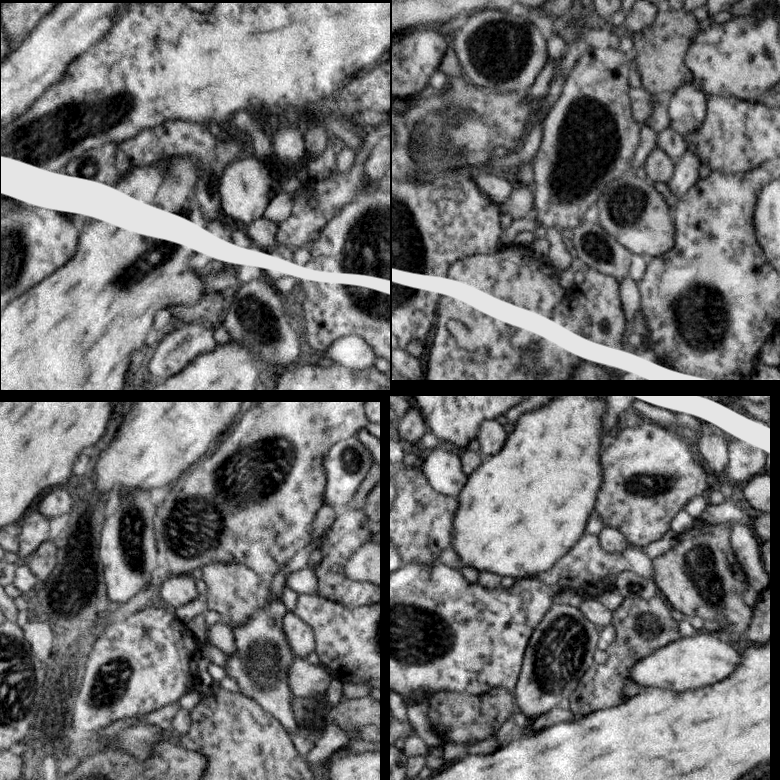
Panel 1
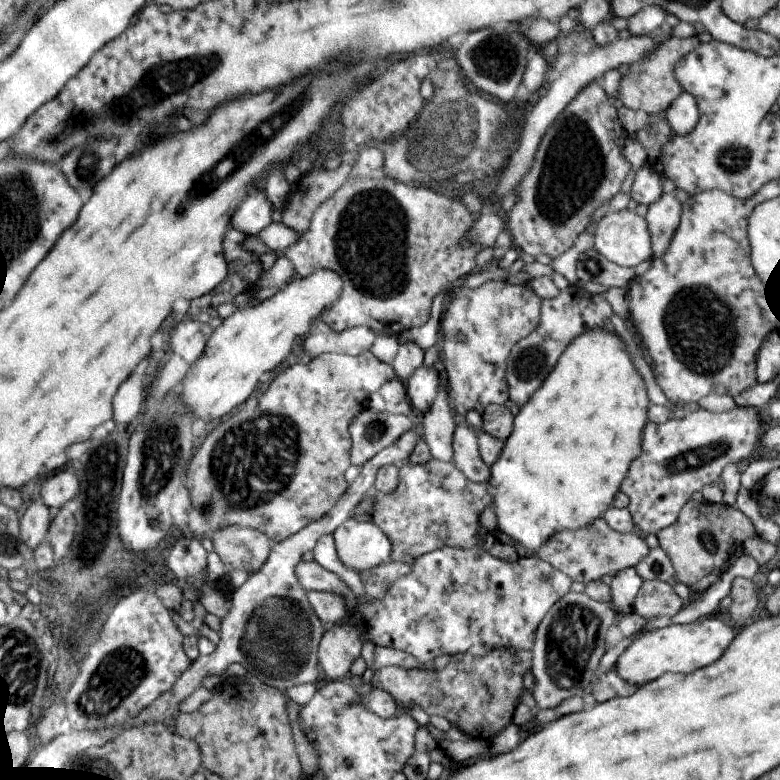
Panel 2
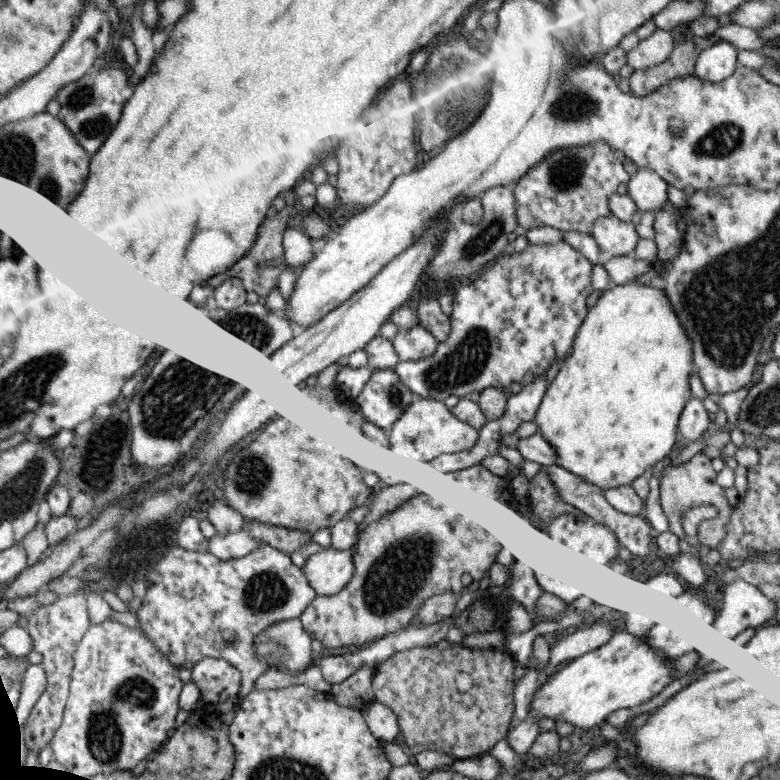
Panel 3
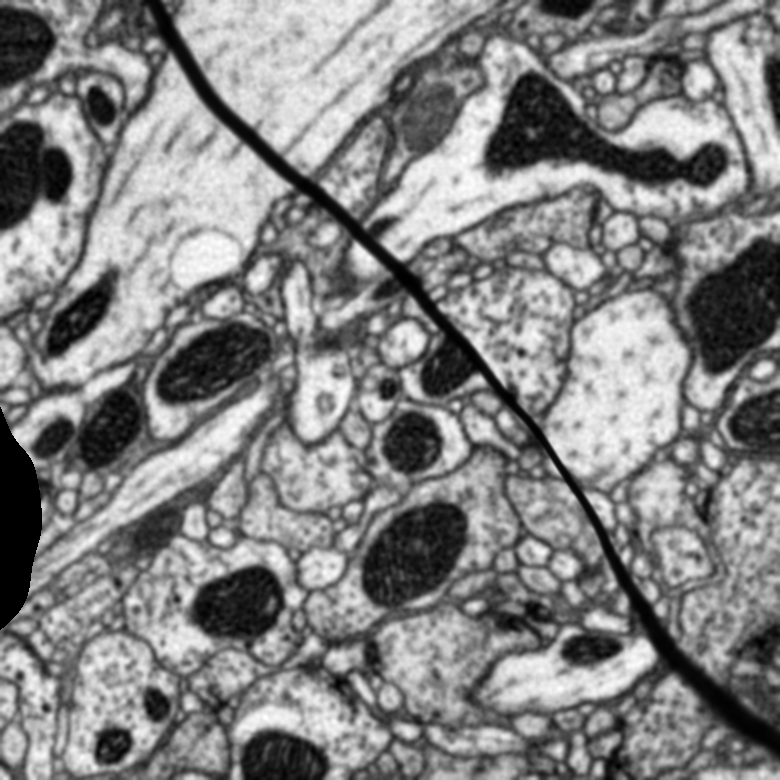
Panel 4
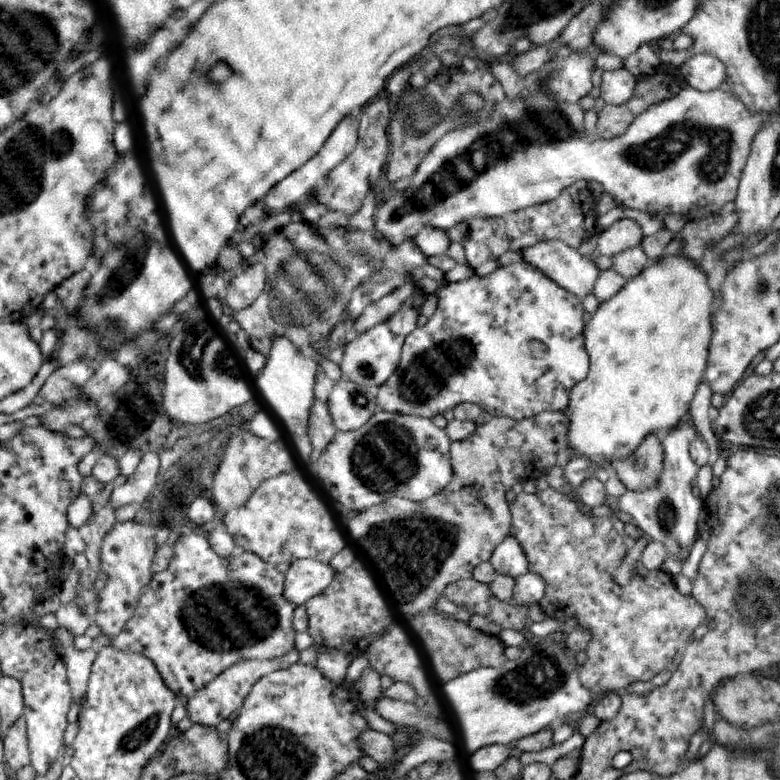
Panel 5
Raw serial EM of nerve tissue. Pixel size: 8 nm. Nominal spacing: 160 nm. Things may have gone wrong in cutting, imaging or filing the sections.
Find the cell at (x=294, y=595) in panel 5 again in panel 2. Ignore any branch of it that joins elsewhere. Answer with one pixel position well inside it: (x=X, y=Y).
(x=360, y=547)

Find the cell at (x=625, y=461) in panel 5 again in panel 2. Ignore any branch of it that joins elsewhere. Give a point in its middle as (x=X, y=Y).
(x=699, y=546)

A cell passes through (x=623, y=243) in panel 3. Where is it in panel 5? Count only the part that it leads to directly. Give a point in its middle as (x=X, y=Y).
(x=571, y=272)

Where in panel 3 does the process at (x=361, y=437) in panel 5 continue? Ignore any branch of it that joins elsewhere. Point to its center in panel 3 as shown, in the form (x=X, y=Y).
(x=426, y=430)

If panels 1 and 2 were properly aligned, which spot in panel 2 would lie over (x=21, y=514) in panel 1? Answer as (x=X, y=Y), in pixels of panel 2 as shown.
(x=36, y=491)

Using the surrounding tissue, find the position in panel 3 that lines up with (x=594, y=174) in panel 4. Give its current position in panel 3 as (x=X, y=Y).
(x=621, y=147)

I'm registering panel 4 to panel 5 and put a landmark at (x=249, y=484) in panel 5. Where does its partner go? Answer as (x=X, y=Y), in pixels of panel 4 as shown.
(x=239, y=486)

